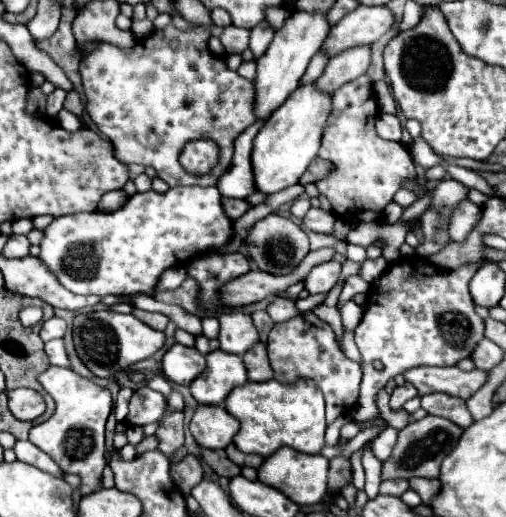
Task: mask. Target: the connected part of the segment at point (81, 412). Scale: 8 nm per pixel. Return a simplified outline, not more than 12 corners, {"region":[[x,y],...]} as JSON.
{"region":[[70,368],[40,382],[54,398],[50,420],[30,442],[80,496],[102,484],[110,390]]}

